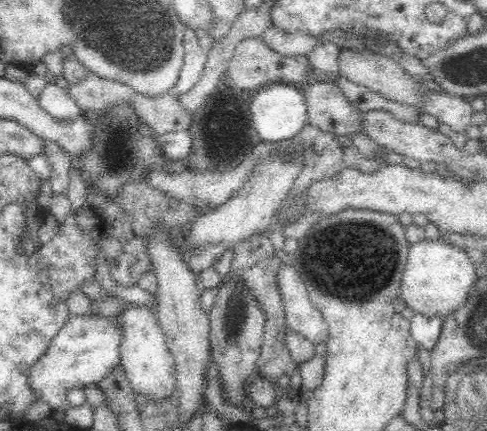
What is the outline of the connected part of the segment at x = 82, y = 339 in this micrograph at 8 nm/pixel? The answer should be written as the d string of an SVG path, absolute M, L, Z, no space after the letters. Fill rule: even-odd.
M68 311L66 321L62 321L58 333L51 337L50 345L42 353L42 357L26 365L23 370L23 379L26 387L30 388L30 395L46 401L51 408L58 409L61 403L66 402L66 393L70 389L94 384L114 366L119 359L118 343L115 318L108 322L88 315L77 316Z

